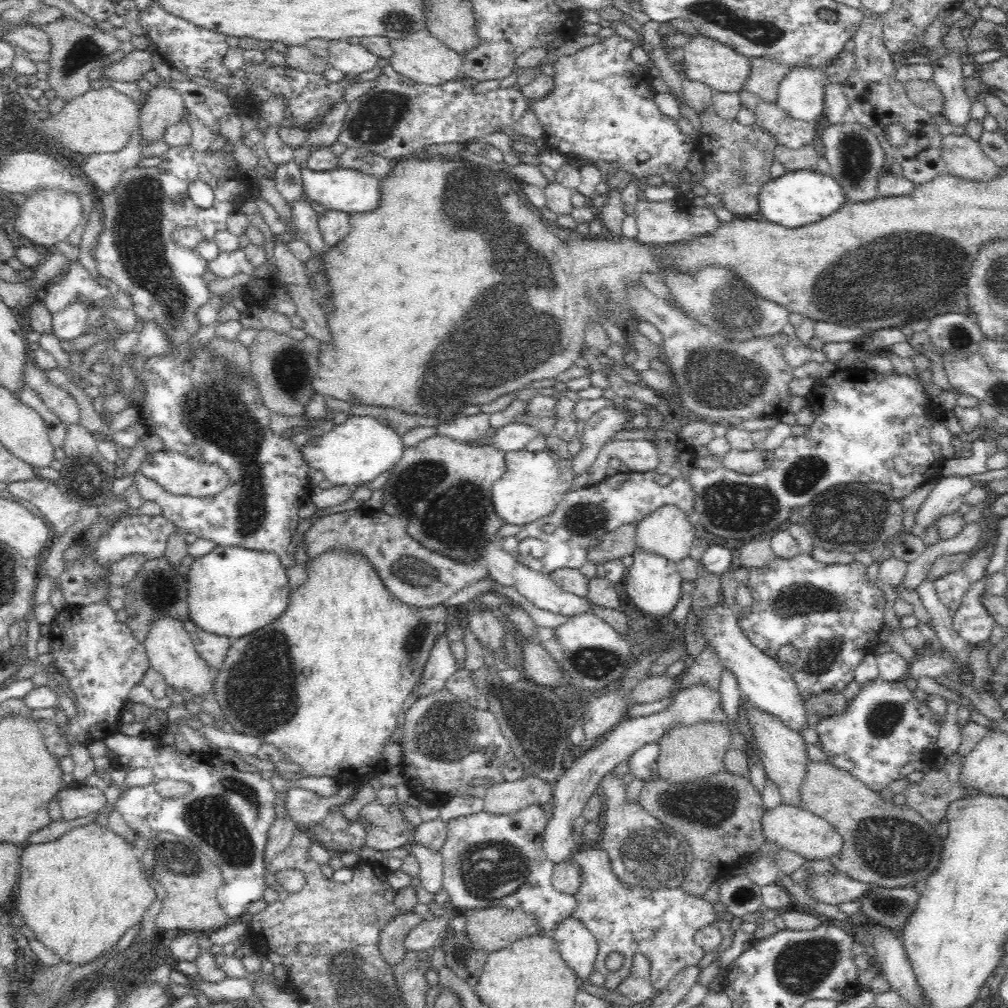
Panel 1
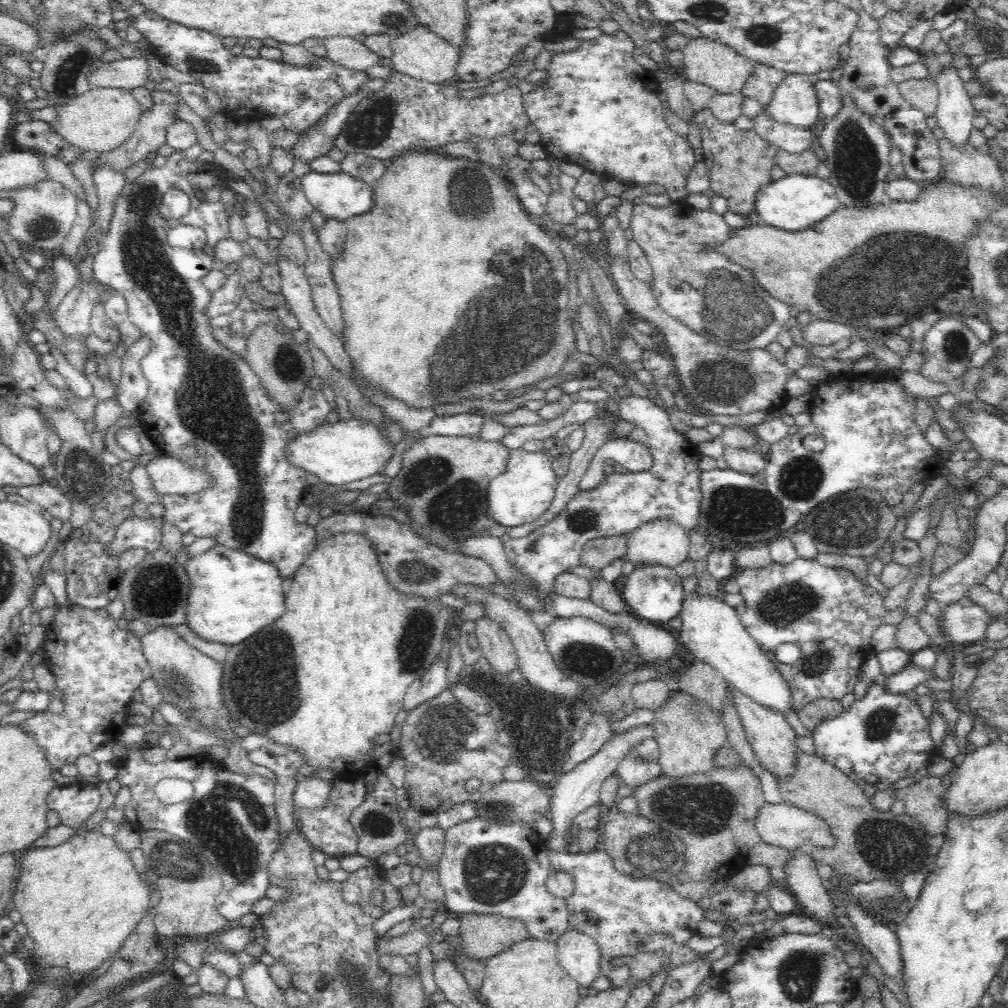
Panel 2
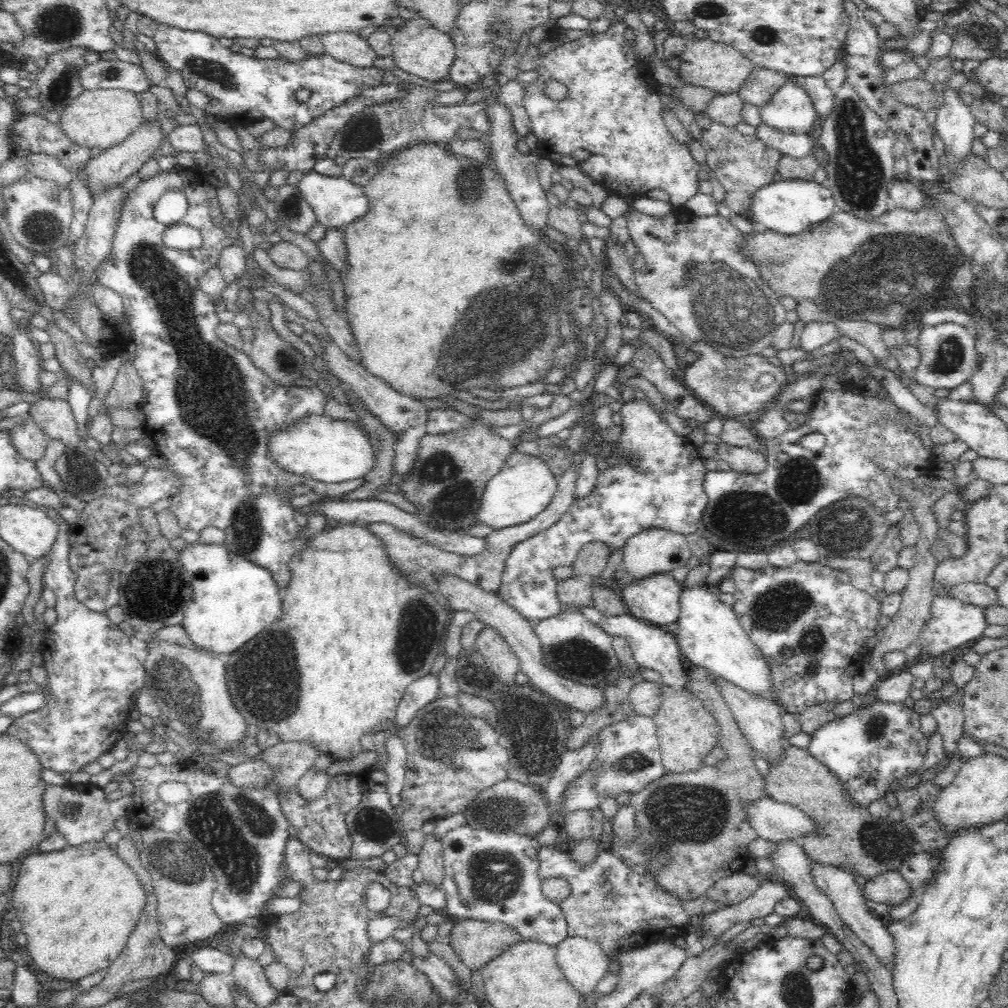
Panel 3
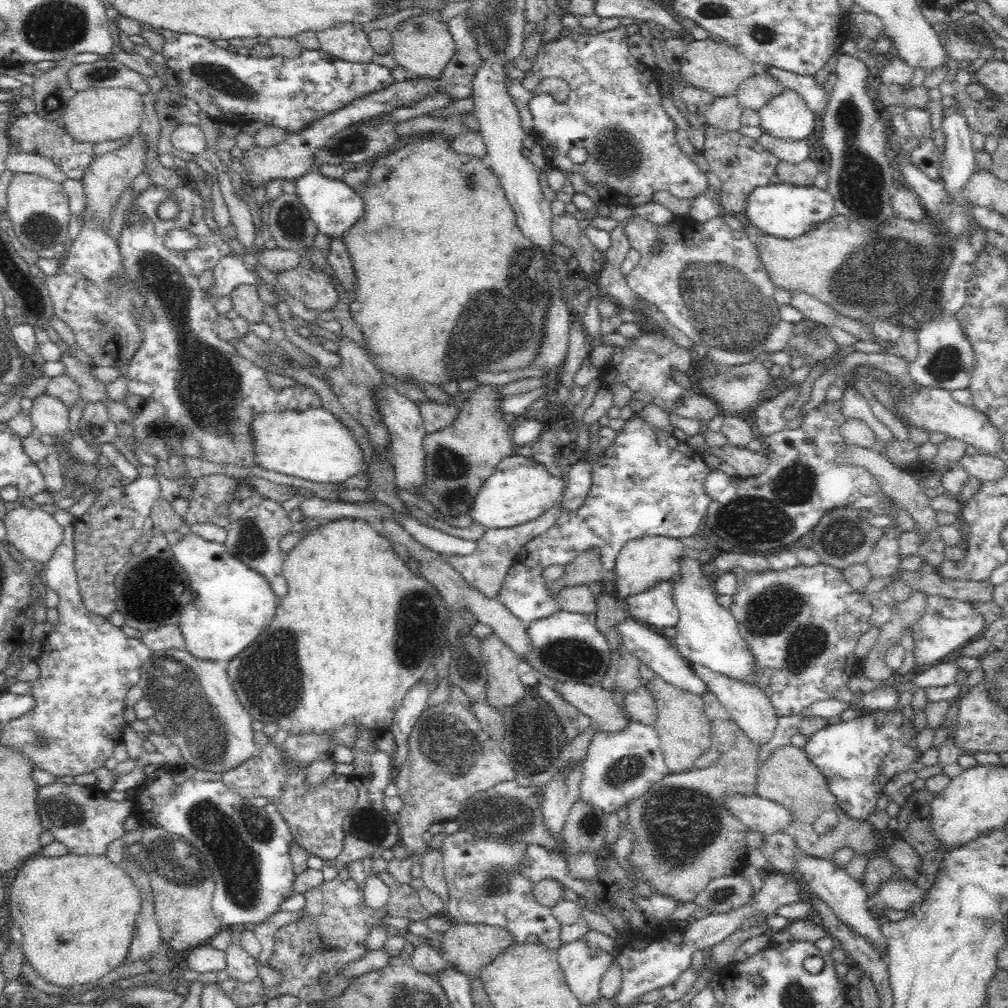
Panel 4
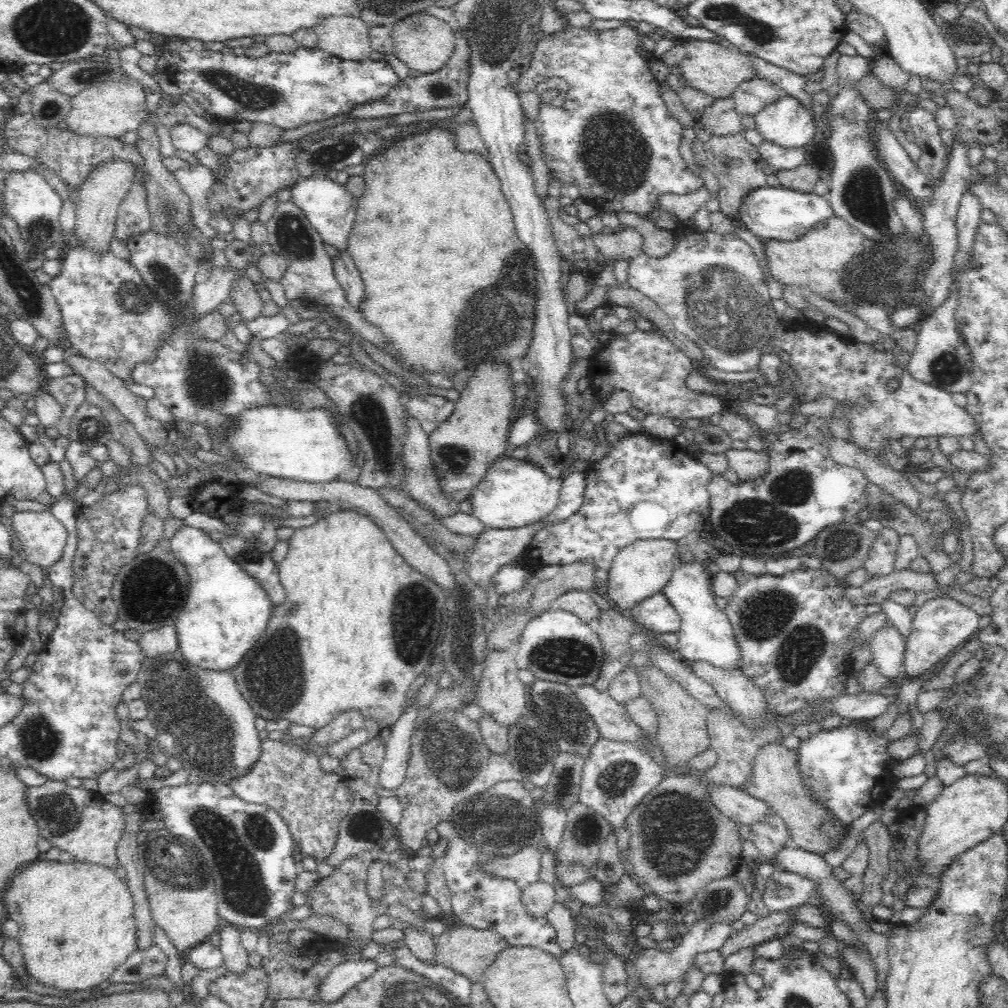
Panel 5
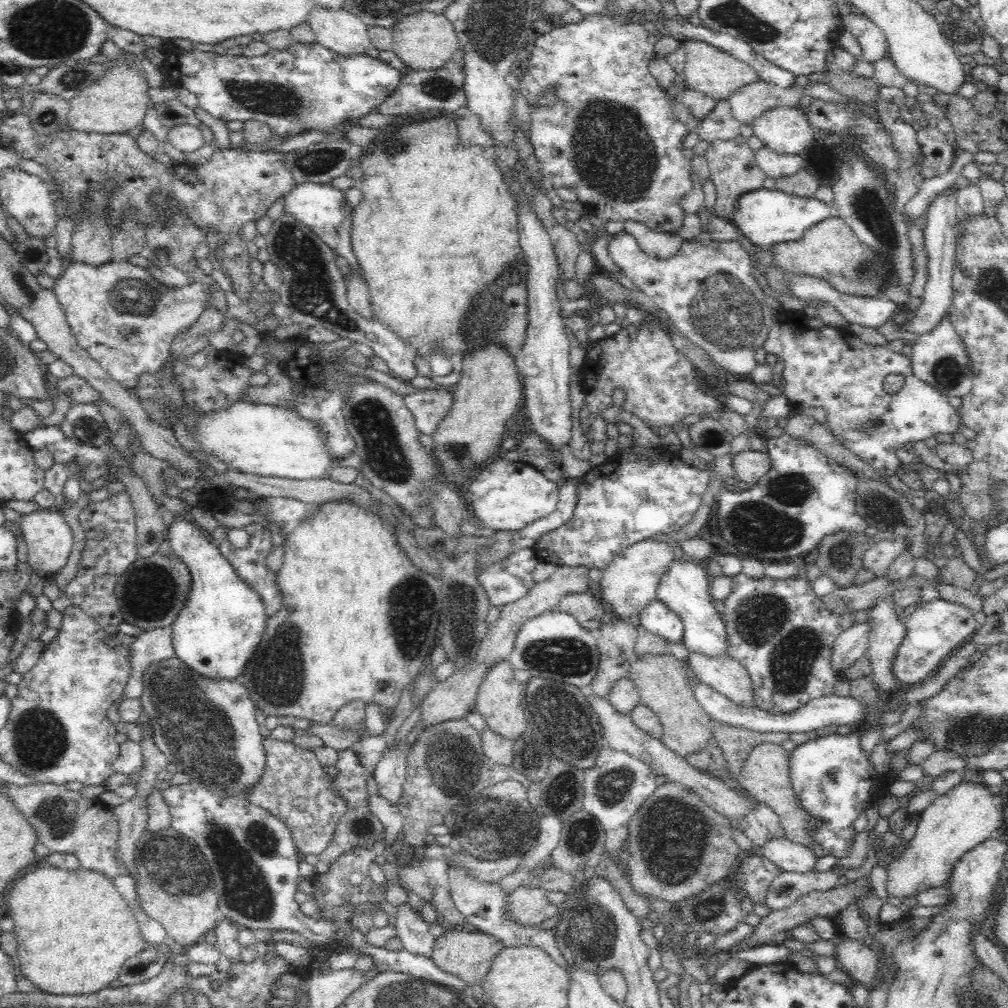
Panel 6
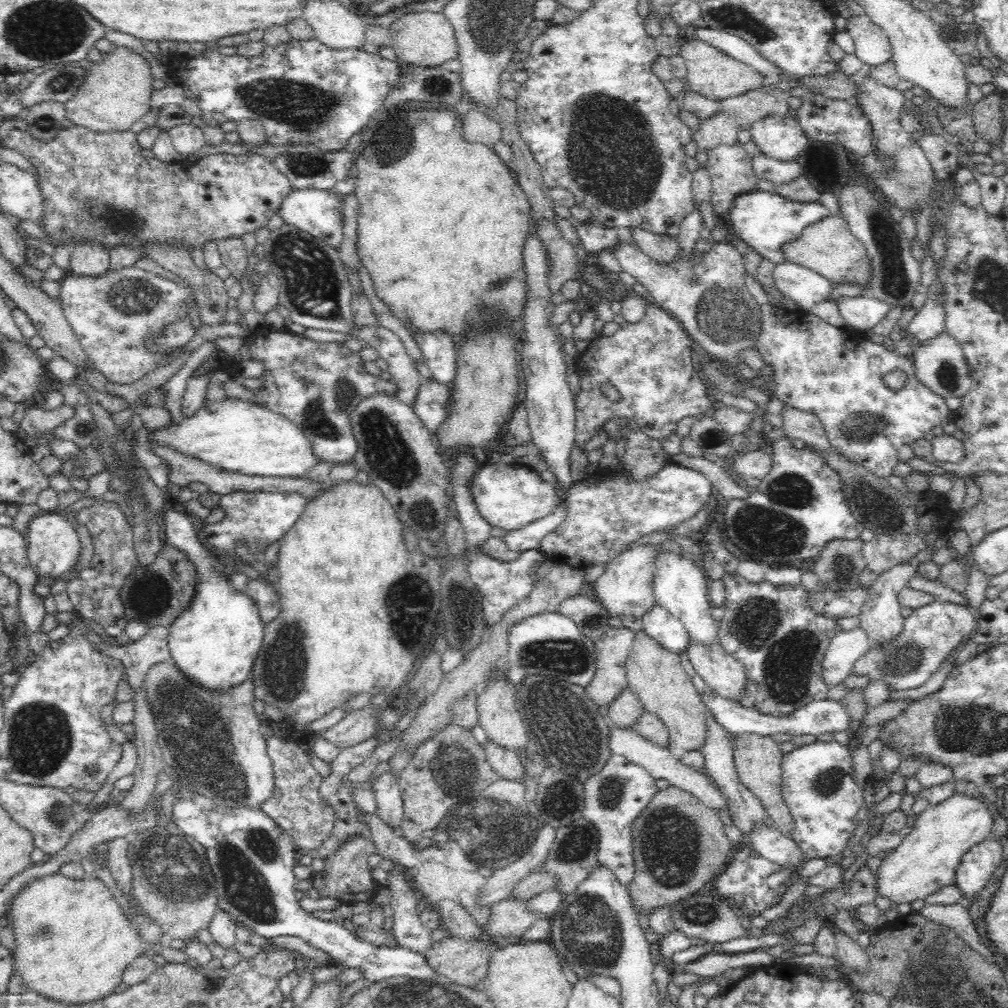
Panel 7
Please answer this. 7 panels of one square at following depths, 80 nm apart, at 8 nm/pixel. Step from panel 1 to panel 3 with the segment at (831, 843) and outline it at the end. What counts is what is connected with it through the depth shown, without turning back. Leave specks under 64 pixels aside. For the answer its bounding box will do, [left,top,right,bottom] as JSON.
[747,796,820,843]

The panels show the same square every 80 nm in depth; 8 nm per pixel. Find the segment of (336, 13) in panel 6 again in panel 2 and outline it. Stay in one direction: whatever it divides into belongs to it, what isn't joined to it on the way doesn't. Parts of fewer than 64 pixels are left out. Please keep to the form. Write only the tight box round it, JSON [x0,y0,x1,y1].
[324,37,380,71]

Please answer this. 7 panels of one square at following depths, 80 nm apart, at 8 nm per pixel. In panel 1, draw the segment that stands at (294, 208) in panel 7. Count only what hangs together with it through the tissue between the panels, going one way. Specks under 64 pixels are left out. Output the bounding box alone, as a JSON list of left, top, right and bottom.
[301,167,382,215]

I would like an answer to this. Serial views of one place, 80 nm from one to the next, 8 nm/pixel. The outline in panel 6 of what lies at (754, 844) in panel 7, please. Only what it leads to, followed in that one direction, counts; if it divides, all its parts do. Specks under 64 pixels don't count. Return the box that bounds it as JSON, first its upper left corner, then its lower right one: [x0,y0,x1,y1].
[758,838,819,873]

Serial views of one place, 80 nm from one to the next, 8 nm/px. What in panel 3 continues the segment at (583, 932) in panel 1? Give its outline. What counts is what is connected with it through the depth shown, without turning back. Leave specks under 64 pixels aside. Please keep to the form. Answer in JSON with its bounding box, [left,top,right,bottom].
[556,936,608,994]

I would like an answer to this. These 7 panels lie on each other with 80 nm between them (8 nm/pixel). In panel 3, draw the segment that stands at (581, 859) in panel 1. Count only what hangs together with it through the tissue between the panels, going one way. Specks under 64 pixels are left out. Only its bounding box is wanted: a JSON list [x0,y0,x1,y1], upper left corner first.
[538,846,694,977]

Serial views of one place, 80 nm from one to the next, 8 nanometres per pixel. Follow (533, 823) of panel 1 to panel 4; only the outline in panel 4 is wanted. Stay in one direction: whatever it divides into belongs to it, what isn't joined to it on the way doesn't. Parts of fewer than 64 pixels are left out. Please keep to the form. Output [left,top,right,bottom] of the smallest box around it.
[441,826,562,950]

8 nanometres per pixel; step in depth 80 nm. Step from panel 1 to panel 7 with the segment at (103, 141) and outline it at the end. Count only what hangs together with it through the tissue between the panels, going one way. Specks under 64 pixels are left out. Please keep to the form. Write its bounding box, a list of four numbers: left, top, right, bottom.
[63,47,152,132]

